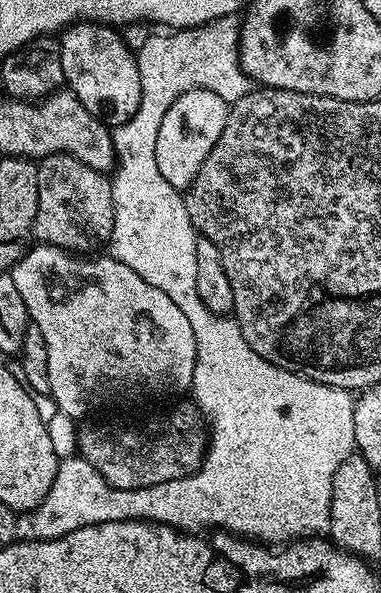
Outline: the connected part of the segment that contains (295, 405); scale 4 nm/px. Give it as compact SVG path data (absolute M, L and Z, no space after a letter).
M235 16L220 17L193 29L177 29L165 34L165 37L151 35L142 48L135 52L138 75L142 79L142 103L138 103L138 111L131 119L111 130L116 163L111 178L114 227L110 253L136 271L146 283L168 295L190 319L197 341L197 361L190 393L196 396L195 408L210 426L204 464L190 476L174 479L170 483L158 483L145 489L115 489L106 483L106 479L102 479L102 475L98 475L96 468L85 457L65 456L54 475L54 483L50 483L50 491L46 491L46 499L42 499L38 507L17 516L16 535L21 541L49 541L70 535L70 531L78 531L83 525L115 521L155 521L158 525L169 525L177 531L223 531L257 543L291 543L297 539L307 539L327 530L334 473L356 449L354 397L349 390L320 385L262 359L262 355L244 344L240 324L235 319L211 313L202 299L198 299L198 287L194 287L198 234L190 223L190 215L186 215L181 190L166 183L166 179L162 179L162 171L158 171L154 143L158 139L162 115L166 115L174 99L186 91L203 87L231 103L249 93L250 78L240 65L238 21Z

